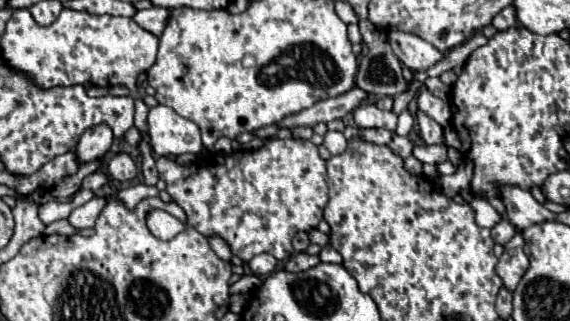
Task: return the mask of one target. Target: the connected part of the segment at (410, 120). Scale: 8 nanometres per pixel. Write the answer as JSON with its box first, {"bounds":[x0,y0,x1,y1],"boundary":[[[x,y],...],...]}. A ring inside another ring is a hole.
{"bounds":[396,109,416,137],"boundary":[[[404,109],[398,117],[398,127],[396,127],[396,135],[404,135],[408,137],[416,127],[416,113],[410,109]]]}

